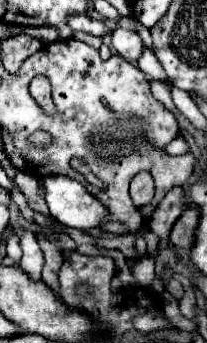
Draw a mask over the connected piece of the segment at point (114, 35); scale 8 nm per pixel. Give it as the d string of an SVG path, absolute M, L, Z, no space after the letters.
M117 28L111 32L111 46L129 62L137 62L141 50L143 50L143 40L135 30L129 28Z

